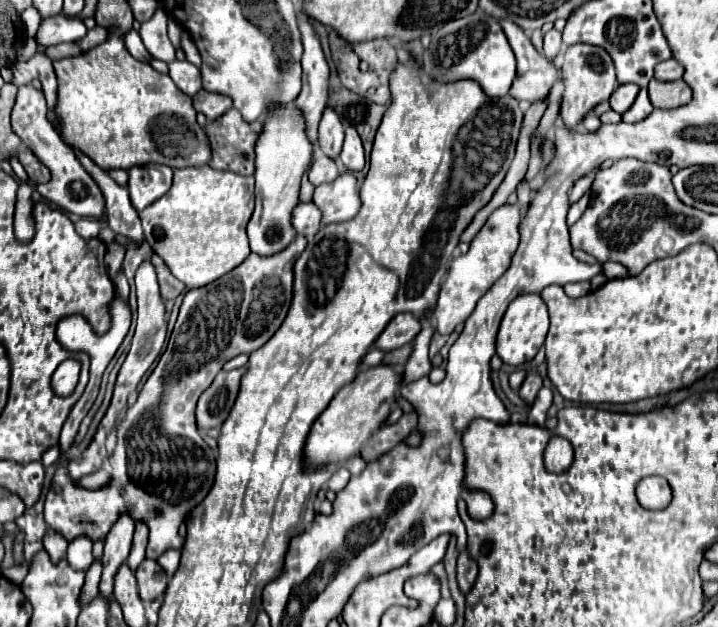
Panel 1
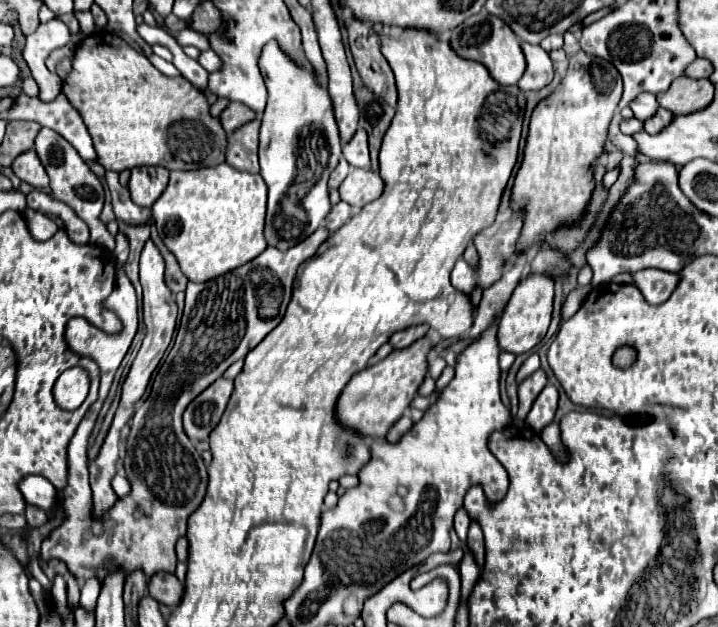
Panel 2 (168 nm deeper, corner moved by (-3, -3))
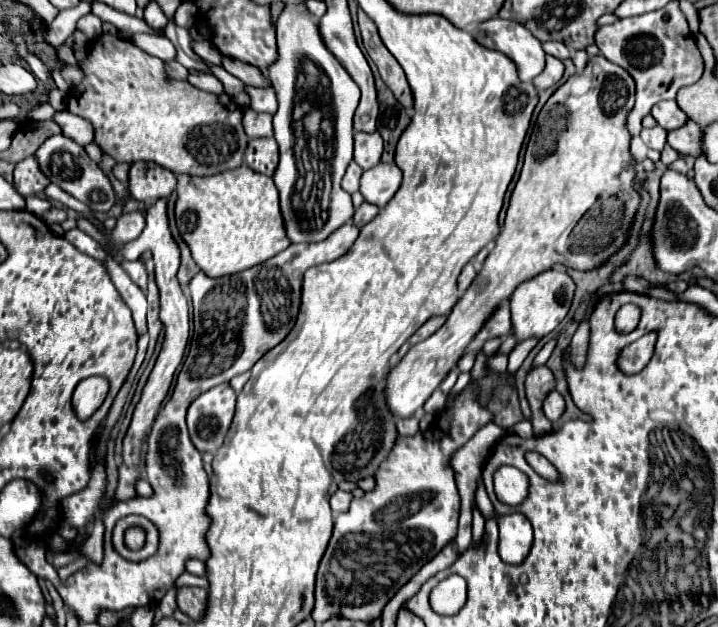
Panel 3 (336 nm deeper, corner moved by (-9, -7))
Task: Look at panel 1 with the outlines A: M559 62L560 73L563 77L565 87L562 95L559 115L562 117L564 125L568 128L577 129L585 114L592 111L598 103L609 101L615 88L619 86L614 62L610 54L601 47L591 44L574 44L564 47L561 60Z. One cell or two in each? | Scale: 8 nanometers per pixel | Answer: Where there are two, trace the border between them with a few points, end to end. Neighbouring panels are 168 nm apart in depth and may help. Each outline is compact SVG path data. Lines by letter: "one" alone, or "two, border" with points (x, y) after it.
A: one

